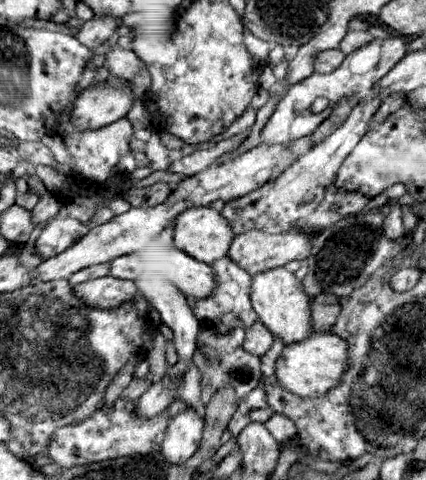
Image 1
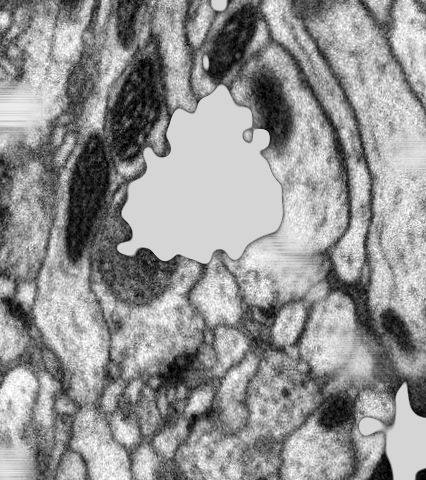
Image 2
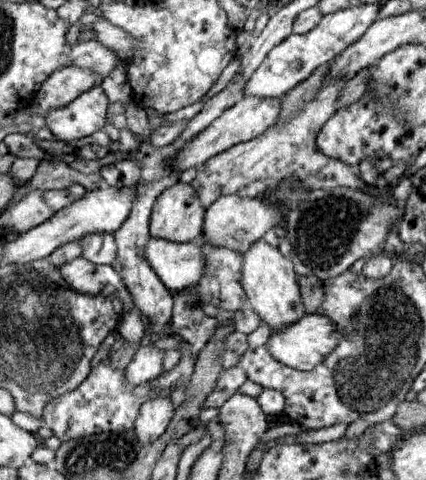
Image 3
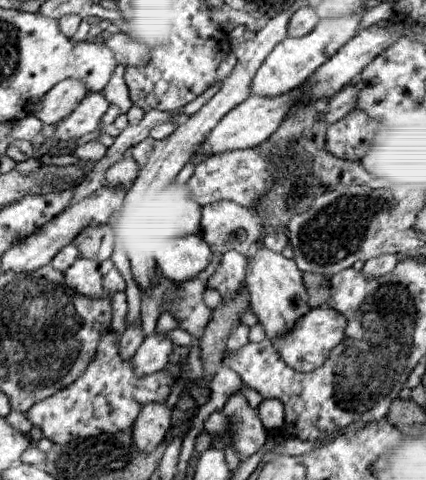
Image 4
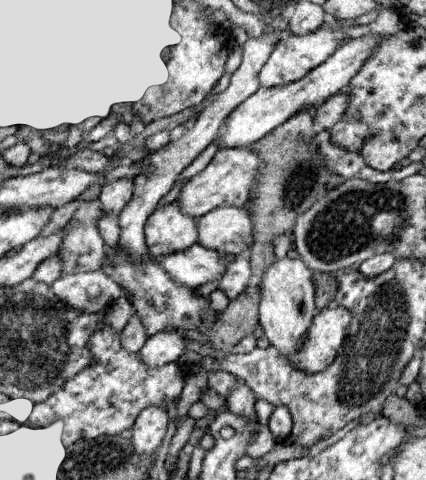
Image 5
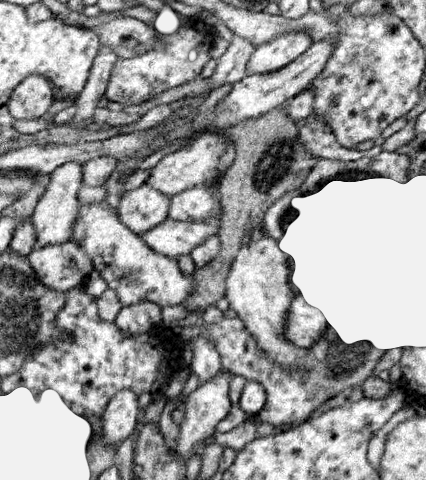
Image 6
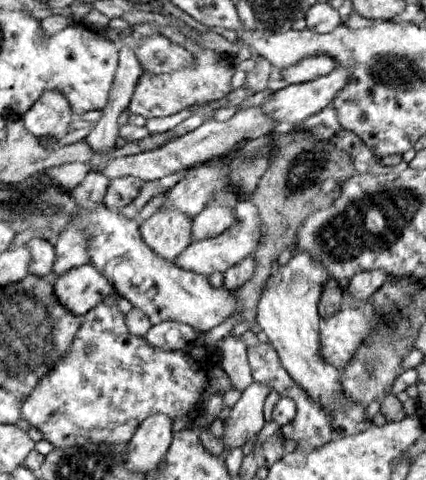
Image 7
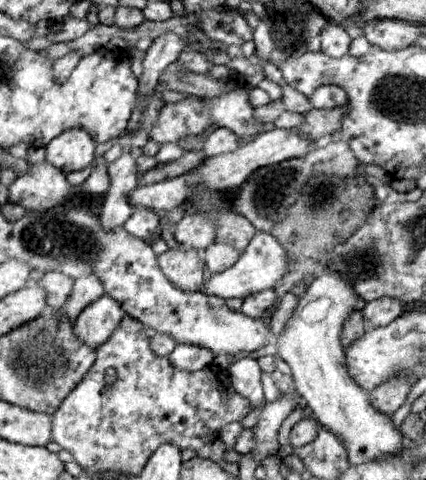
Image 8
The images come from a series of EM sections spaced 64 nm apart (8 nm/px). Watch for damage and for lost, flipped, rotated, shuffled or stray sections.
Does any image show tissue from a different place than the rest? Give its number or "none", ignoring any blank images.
2

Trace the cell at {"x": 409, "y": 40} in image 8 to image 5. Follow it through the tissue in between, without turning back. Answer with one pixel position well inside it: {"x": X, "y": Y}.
{"x": 346, "y": 4}

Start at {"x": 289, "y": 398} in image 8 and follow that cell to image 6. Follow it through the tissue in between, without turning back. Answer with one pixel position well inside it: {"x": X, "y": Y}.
{"x": 205, "y": 408}

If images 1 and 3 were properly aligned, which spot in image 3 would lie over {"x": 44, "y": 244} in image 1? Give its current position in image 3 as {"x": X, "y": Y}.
{"x": 23, "y": 215}

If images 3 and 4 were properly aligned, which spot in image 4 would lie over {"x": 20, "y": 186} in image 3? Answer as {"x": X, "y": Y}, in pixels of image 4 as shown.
{"x": 18, "y": 190}

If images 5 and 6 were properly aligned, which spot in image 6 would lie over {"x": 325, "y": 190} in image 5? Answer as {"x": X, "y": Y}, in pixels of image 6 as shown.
{"x": 295, "y": 175}

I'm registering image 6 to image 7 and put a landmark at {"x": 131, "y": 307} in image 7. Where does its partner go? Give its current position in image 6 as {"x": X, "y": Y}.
{"x": 104, "y": 286}

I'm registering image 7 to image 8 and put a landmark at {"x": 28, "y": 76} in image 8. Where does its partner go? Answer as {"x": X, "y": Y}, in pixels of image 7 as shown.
{"x": 6, "y": 45}

